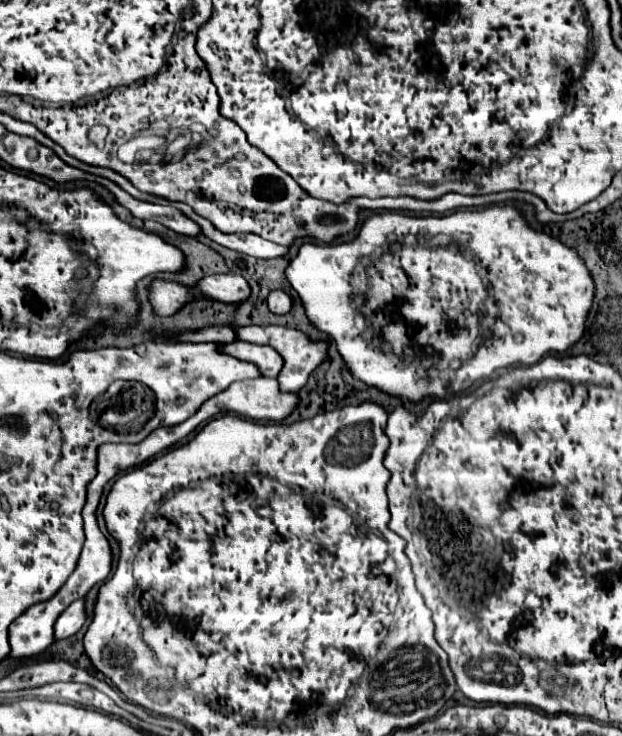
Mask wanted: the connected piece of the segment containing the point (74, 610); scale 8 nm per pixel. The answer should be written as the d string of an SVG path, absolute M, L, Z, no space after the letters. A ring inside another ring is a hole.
M78 599L70 605L70 609L66 609L58 621L54 623L54 637L56 639L66 639L70 635L74 635L86 621L86 613L84 613L84 601Z

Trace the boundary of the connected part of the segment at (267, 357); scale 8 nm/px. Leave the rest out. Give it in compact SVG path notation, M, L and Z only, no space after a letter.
M232 341L222 345L224 353L230 357L238 357L240 361L250 361L258 367L262 377L276 377L282 369L282 357L272 347L262 347L244 341Z

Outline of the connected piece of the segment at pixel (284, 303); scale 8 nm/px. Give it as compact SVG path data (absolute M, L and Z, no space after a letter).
M270 291L266 303L268 303L268 309L272 313L276 313L276 315L284 315L292 307L292 301L290 301L290 297L284 291Z

